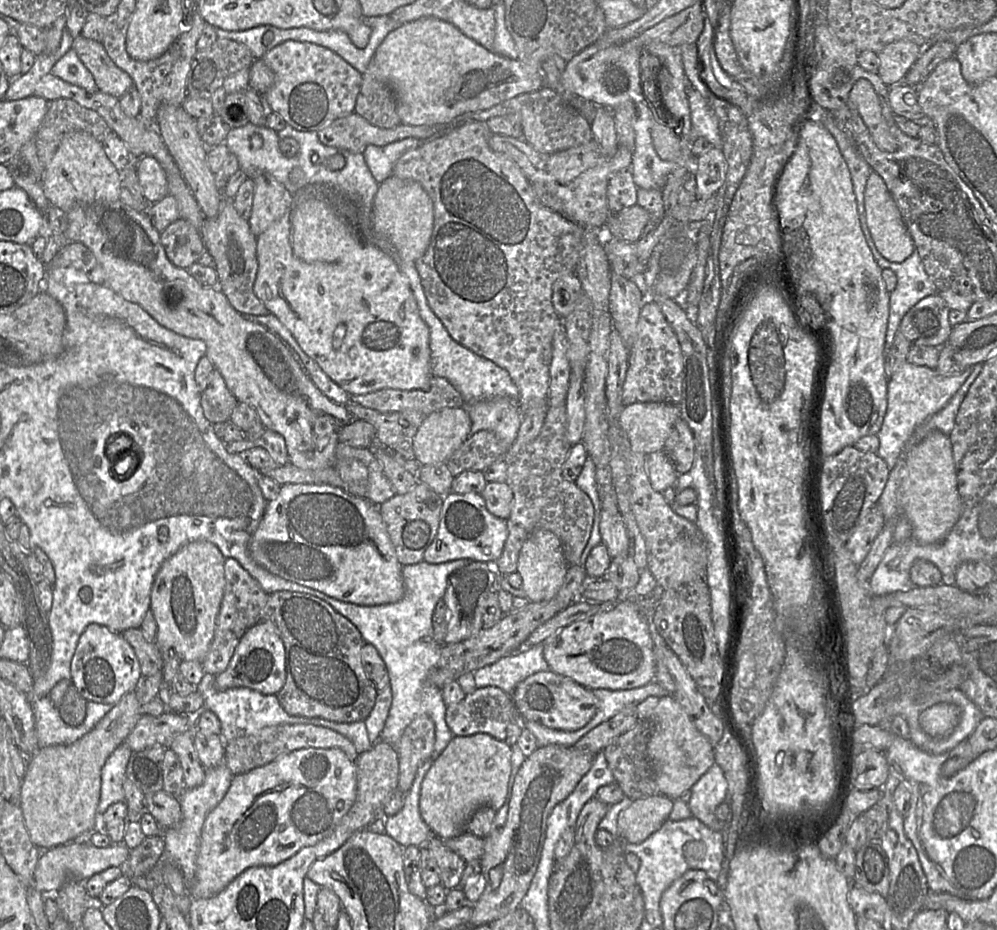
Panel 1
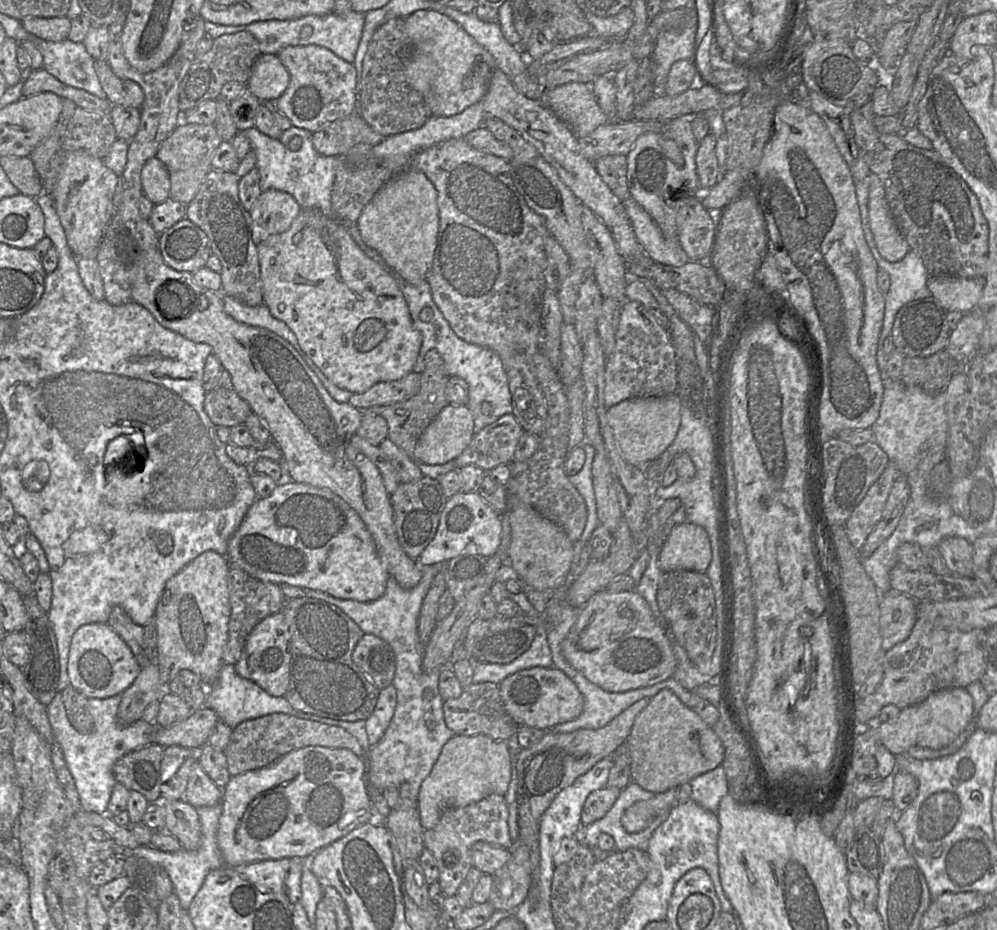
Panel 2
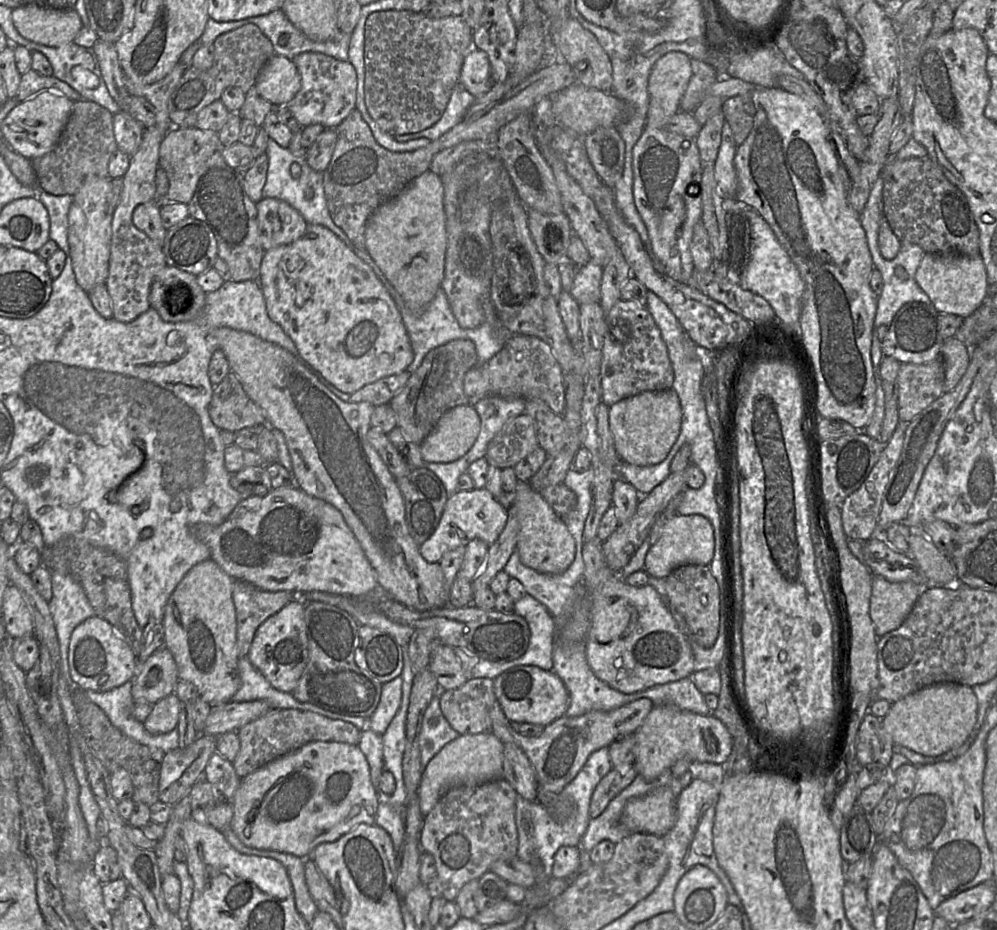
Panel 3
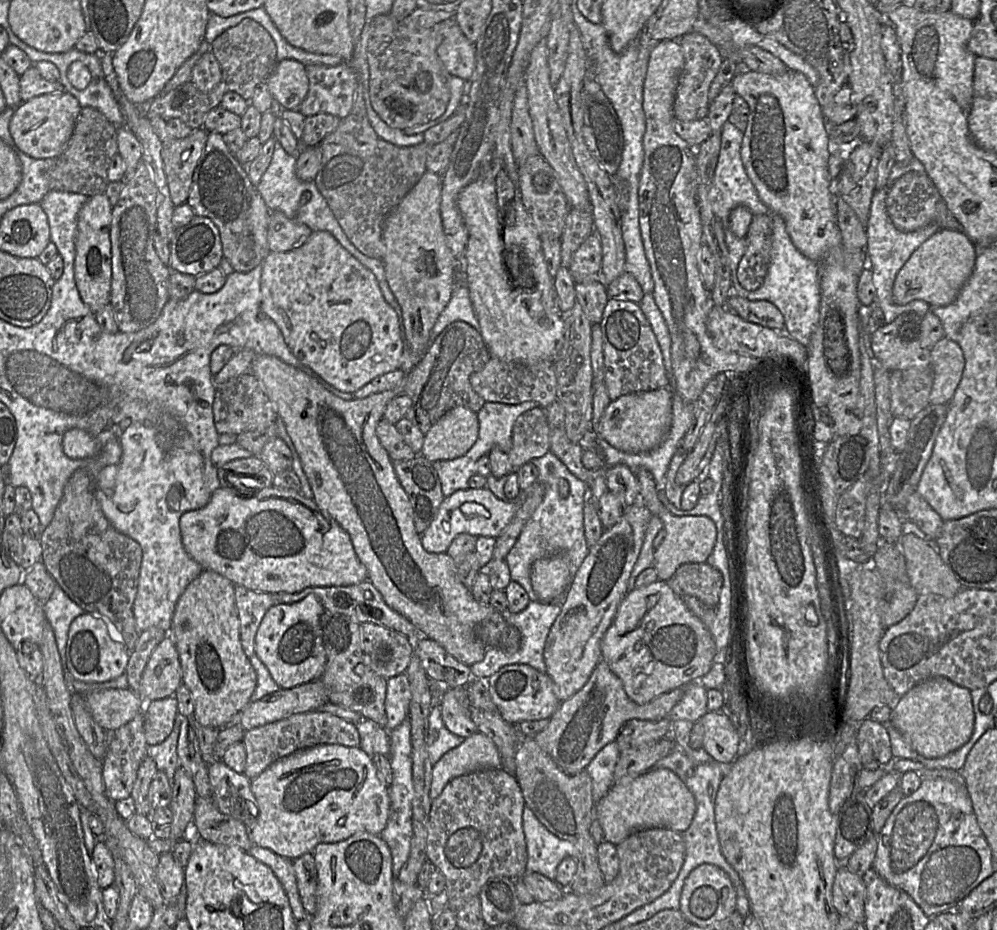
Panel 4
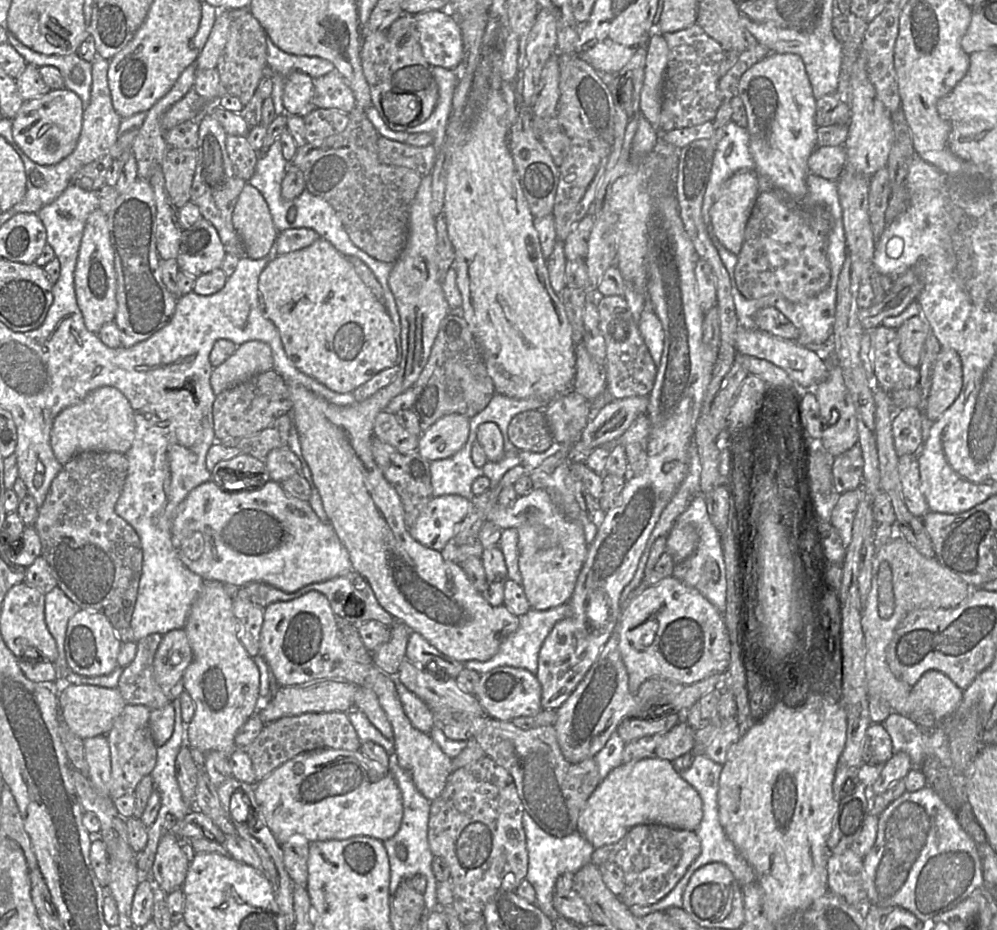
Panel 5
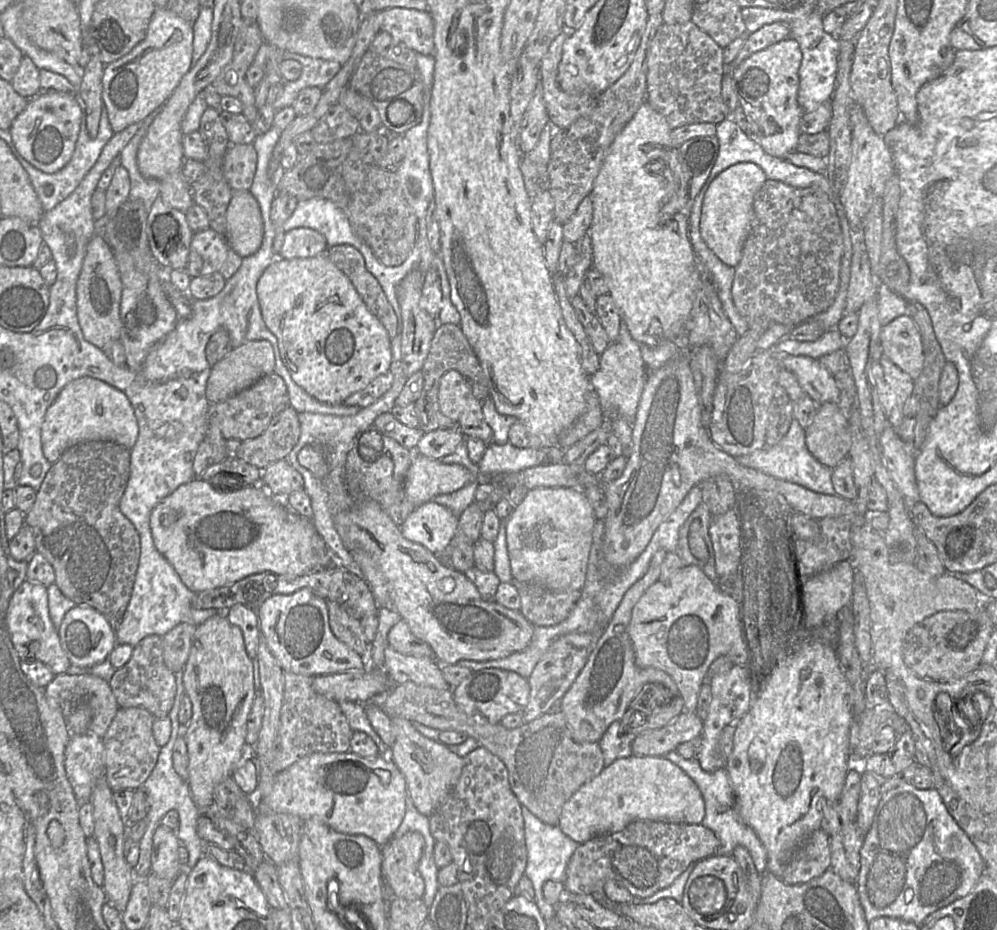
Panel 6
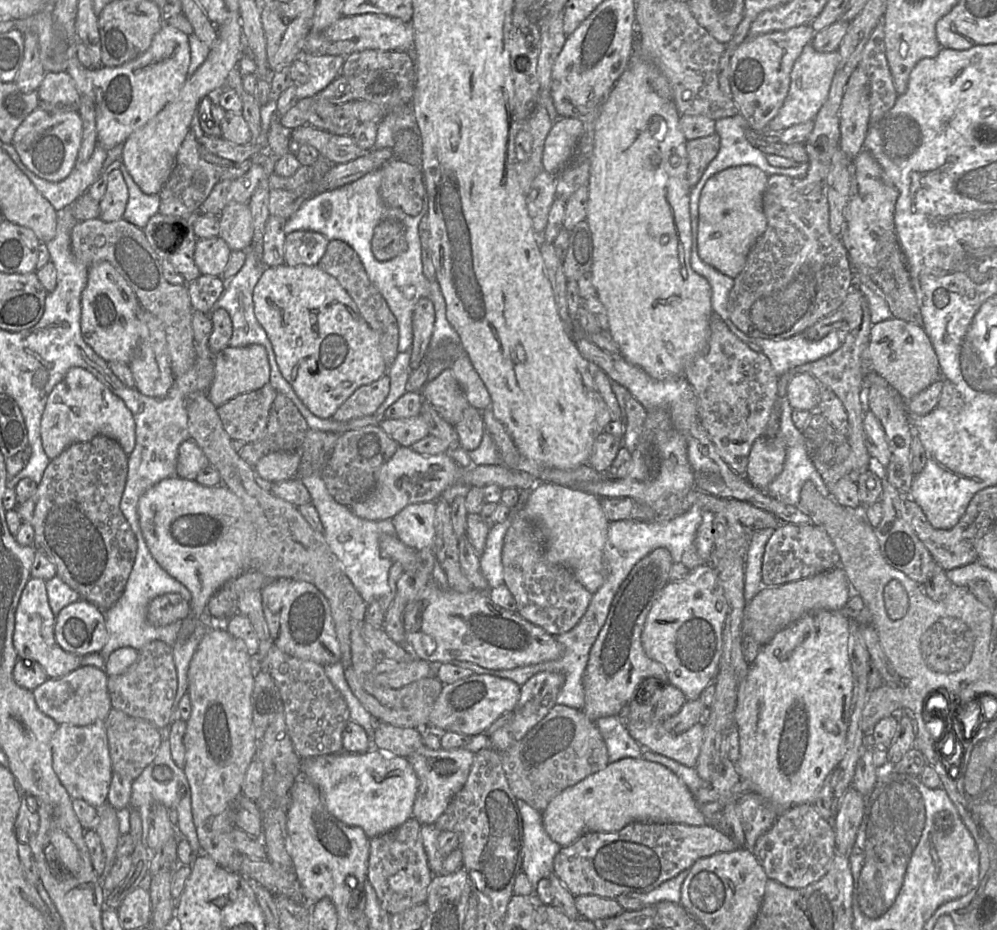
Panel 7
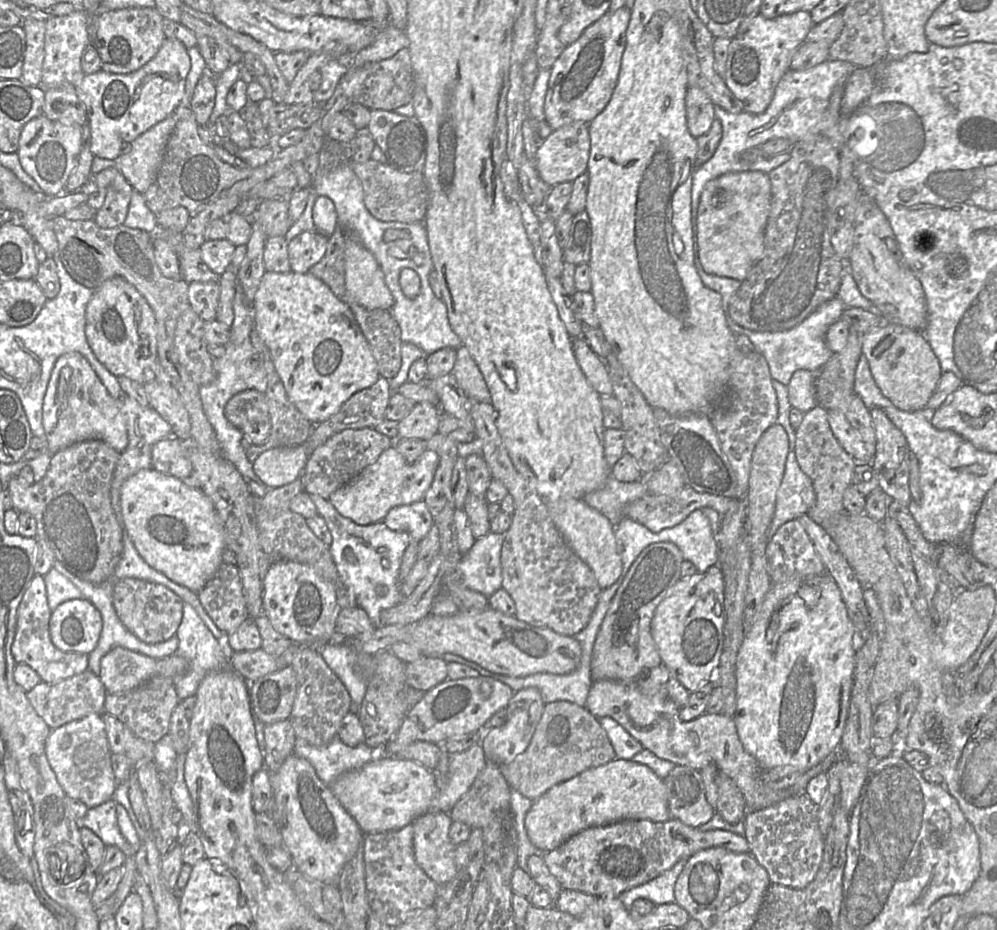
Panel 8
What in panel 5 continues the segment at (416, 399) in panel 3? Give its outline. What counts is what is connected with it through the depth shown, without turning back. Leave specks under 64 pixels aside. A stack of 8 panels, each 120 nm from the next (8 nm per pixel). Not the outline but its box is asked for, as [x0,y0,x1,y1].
[412,313,495,432]

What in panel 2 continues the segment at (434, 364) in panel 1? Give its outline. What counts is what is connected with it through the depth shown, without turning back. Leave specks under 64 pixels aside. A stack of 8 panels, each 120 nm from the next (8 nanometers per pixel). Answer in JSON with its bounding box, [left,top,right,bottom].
[391,271,512,434]

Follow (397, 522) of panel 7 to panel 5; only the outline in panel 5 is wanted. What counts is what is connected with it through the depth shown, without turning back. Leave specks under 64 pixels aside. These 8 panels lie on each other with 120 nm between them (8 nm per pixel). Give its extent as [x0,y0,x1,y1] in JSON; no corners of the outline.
[408,495,471,552]

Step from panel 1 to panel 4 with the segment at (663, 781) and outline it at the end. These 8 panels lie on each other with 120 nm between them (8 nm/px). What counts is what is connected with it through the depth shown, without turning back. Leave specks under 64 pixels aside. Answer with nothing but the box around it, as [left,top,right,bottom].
[698,711,739,764]

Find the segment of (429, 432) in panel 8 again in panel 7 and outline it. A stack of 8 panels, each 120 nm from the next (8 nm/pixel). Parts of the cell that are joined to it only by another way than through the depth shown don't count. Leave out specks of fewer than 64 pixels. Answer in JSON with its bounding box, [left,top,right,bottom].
[379,415,429,447]

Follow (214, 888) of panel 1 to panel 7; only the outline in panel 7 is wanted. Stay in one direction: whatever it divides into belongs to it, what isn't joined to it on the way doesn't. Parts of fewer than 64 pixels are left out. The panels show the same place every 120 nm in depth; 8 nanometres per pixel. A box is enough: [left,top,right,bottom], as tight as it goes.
[301,751,418,839]

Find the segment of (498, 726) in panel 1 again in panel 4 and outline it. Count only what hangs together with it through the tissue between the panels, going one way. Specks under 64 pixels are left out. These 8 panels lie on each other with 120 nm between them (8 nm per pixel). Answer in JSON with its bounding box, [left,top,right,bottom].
[441,687,477,739]

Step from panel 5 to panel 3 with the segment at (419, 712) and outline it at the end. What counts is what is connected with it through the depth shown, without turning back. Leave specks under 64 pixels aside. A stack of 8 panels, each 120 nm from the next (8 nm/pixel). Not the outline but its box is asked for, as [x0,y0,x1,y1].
[363,676,401,735]

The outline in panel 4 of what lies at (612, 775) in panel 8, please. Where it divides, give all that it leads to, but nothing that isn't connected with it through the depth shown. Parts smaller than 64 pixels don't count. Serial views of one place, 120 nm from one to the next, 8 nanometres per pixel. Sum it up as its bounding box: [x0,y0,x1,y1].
[595,768,695,845]

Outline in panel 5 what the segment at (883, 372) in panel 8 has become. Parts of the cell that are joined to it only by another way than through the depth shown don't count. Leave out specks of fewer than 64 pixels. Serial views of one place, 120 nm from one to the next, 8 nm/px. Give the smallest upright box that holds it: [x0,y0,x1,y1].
[897,315,932,367]

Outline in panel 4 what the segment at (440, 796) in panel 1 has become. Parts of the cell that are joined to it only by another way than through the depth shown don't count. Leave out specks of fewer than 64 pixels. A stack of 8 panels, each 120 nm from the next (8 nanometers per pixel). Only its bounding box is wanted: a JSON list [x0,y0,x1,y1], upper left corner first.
[429,732,501,801]

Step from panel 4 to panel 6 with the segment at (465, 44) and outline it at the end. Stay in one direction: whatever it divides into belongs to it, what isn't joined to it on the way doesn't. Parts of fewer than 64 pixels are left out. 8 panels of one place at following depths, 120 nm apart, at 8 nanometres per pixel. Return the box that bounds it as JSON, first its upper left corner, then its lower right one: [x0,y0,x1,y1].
[380,8,434,55]

